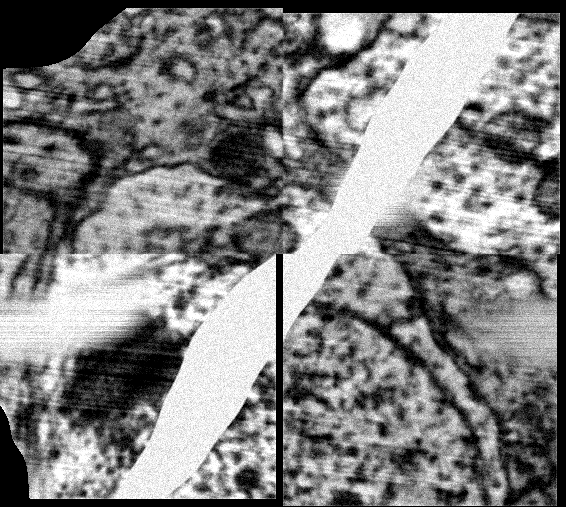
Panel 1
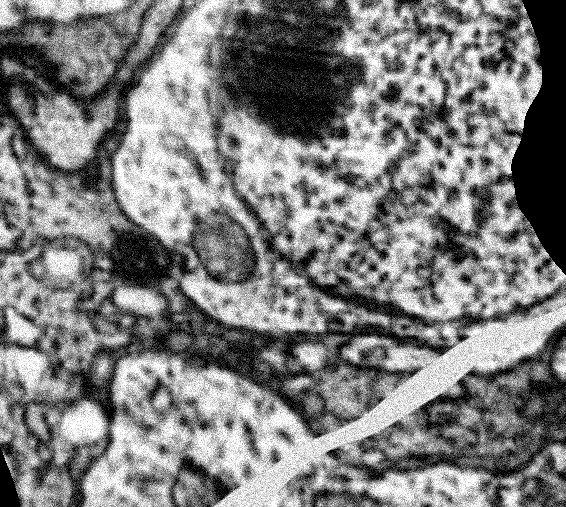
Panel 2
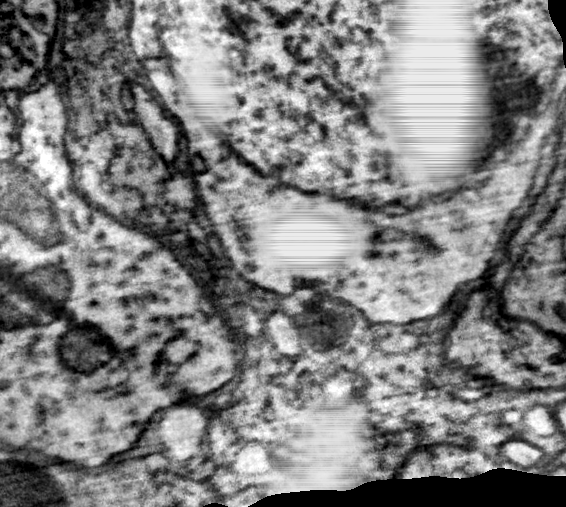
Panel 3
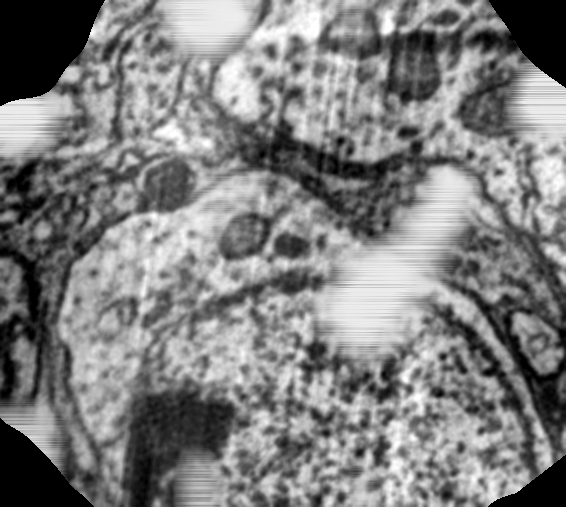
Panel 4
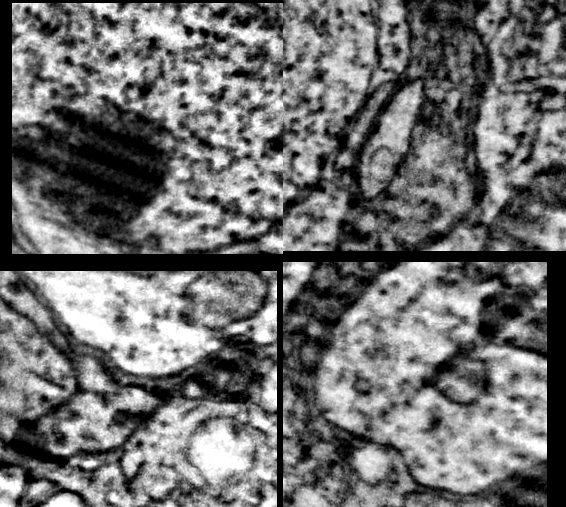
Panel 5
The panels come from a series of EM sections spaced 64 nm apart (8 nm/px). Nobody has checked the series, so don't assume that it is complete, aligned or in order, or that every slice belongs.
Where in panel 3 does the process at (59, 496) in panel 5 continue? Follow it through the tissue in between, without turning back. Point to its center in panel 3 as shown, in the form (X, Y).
(519, 452)

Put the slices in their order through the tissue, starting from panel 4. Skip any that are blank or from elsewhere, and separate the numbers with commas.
4, 1, 3, 2, 5

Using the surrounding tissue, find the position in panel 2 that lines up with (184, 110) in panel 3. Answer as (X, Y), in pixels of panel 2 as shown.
(392, 324)

